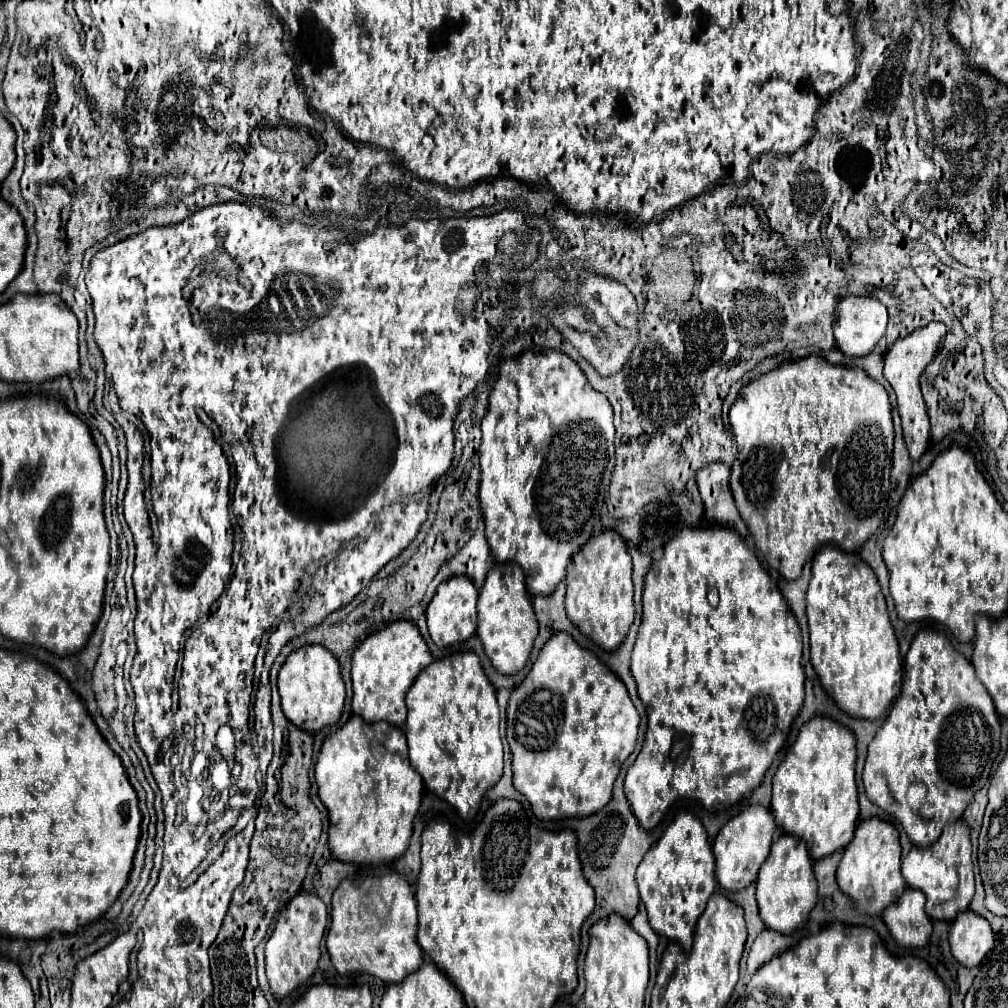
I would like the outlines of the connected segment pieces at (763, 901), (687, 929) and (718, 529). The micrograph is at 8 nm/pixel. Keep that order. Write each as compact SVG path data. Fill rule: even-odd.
M783 834L771 846L771 854L759 870L757 902L759 902L761 920L765 922L767 928L773 928L775 932L791 934L801 922L807 920L809 912L817 902L817 880L803 840L791 834Z
M681 812L637 868L637 886L647 908L649 926L657 934L677 940L689 952L693 928L705 910L707 900L715 892L715 884L715 858L707 832L691 812Z
M707 524L707 526L697 526L697 528L683 528L673 540L667 542L663 558L653 562L649 574L645 576L643 622L639 626L639 636L637 636L633 656L631 656L631 672L637 682L637 692L639 692L639 698L643 700L643 704L647 708L647 716L649 716L643 748L625 778L625 796L633 808L633 814L639 820L641 828L653 830L661 822L667 808L677 798L699 800L699 802L703 802L703 806L709 812L719 812L725 808L725 804L727 806L737 804L739 800L743 800L747 794L751 794L761 784L765 772L773 764L775 754L783 746L787 732L805 700L805 686L803 686L805 672L801 666L801 648L803 648L803 638L801 638L801 628L797 624L795 614L783 600L779 588L773 584L769 574L761 568L755 552L743 544L743 540L739 538L737 532L733 532L731 528L725 528L721 524ZM711 588L717 588L719 596L721 596L721 602L717 608L711 608L707 602L707 592ZM683 752L687 752L687 758L683 762L679 762L679 756Z

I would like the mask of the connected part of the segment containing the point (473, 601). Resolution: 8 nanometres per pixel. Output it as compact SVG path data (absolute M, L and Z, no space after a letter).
M453 576L449 580L445 580L443 584L439 584L431 604L427 606L427 626L429 626L429 634L433 638L433 642L437 646L451 646L451 644L459 644L465 642L467 638L471 638L475 634L475 626L477 626L477 588L473 586L473 582L467 576Z

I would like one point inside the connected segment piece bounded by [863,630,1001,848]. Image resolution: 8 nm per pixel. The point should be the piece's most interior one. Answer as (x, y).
(943, 710)

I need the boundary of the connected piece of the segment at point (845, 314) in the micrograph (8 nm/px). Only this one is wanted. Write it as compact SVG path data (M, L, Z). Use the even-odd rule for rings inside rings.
M847 296L847 298L843 298L839 302L837 312L835 312L833 332L835 332L837 348L845 356L865 356L885 336L885 326L887 326L887 308L877 298L869 298L869 296Z

